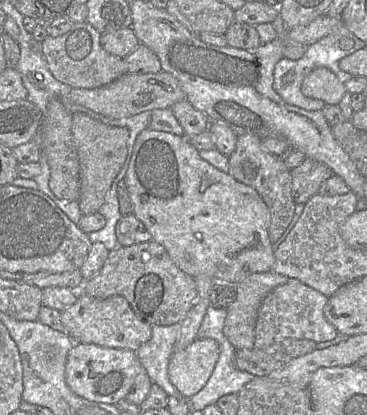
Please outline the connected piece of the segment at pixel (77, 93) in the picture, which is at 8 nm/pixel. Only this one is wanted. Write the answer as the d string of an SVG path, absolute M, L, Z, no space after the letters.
M125 73L113 82L93 89L72 88L68 94L71 102L89 108L109 118L125 118L154 109L168 109L184 100L185 94L178 80L170 73L153 74Z

